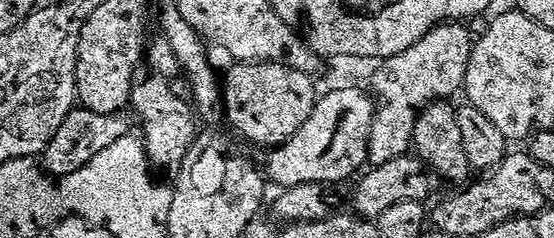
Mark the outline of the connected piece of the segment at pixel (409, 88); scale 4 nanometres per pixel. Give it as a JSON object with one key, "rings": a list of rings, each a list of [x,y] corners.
{"rings":[[[447,19],[416,39],[412,47],[391,57],[381,58],[369,84],[376,102],[366,152],[371,166],[403,156],[411,148],[418,112],[431,101],[453,98],[453,93],[463,88],[472,33],[470,37],[469,31],[462,25],[465,24]]]}

